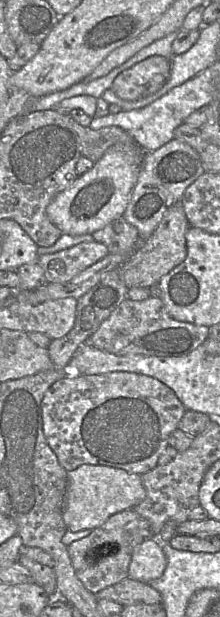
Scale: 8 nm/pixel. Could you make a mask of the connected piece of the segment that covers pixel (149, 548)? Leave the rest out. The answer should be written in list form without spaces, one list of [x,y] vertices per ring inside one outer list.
[[[148,538],[133,550],[129,577],[147,583],[160,578],[166,565],[167,559],[158,539]]]

